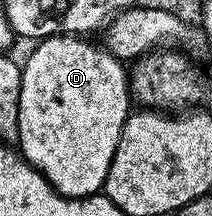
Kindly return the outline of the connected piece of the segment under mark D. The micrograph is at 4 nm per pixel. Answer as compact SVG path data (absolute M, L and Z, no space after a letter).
M77 34L48 36L23 60L21 70L16 139L19 151L35 171L47 178L49 185L59 195L70 198L96 196L104 189L119 134L131 111L129 72L126 65L115 59L108 48L100 43L92 44L89 40L92 39L82 38Z

